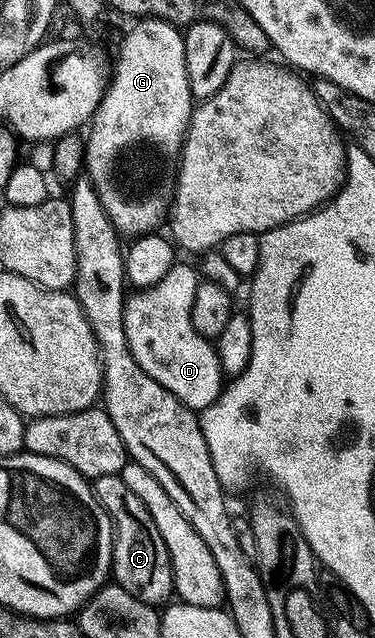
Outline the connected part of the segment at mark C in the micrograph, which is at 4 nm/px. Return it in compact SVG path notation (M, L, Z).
M119 475L94 478L93 490L98 508L113 522L110 576L114 584L148 603L166 602L166 597L173 593L171 561L167 558L167 549L145 503L141 503L141 499L137 499L137 495L125 487Z

